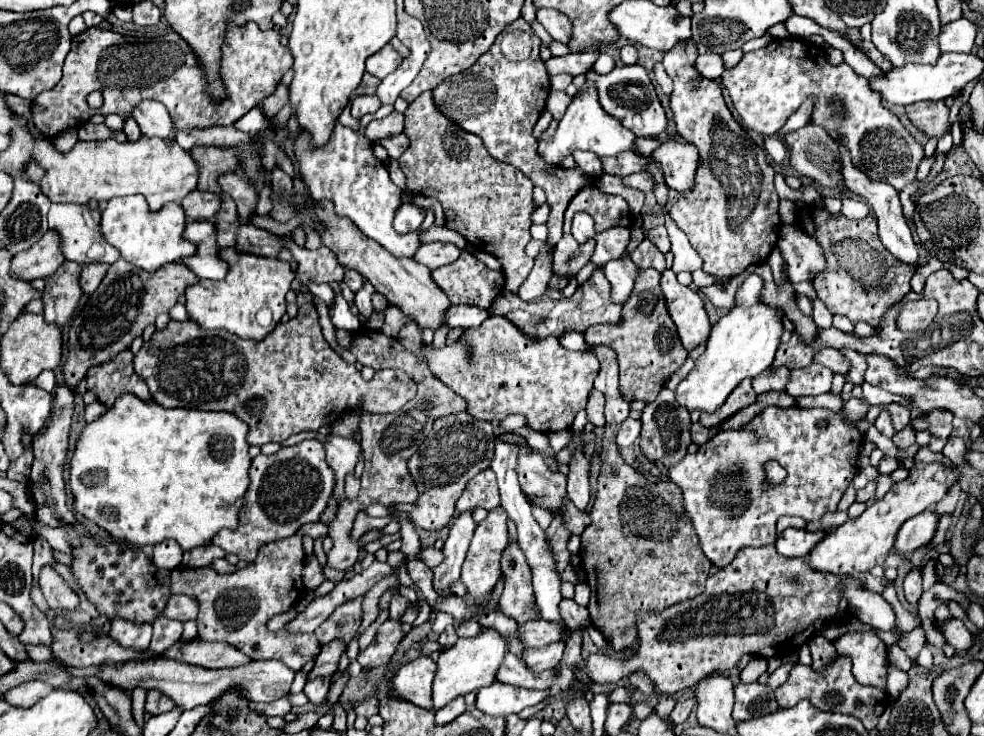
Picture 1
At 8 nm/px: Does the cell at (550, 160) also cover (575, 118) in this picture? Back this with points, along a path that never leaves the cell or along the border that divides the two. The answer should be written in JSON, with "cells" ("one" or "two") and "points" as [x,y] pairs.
{"cells":"one","points":[[563,139]]}

